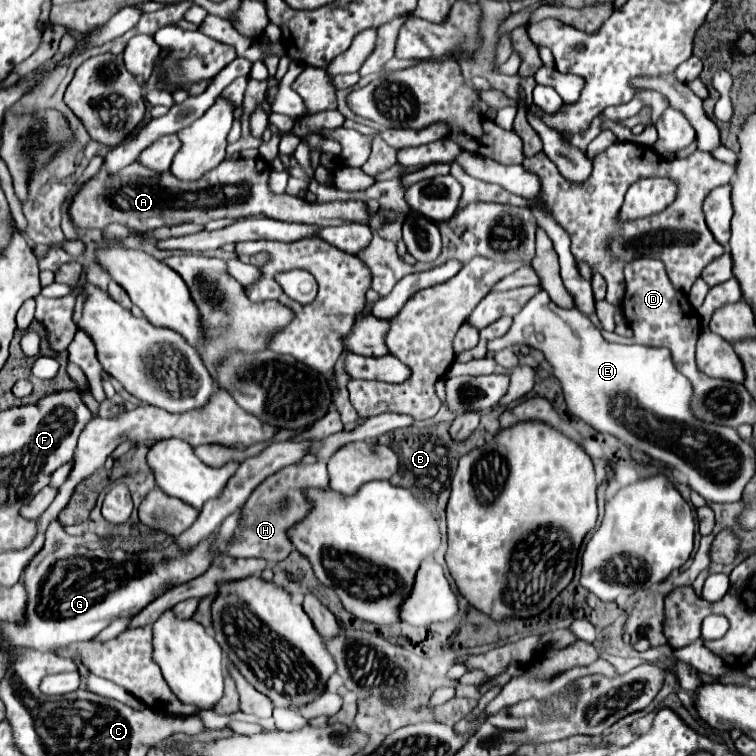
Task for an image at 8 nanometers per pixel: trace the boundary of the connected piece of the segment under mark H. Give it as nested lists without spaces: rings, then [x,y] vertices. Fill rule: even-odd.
[[[314,462],[314,464],[292,464],[288,468],[282,468],[280,472],[272,474],[264,484],[252,492],[252,496],[246,500],[242,508],[242,520],[232,539],[232,556],[234,558],[264,558],[270,564],[276,564],[284,560],[292,552],[292,542],[288,538],[288,530],[302,522],[312,512],[312,500],[302,494],[310,488],[328,488],[328,470],[326,462]]]

